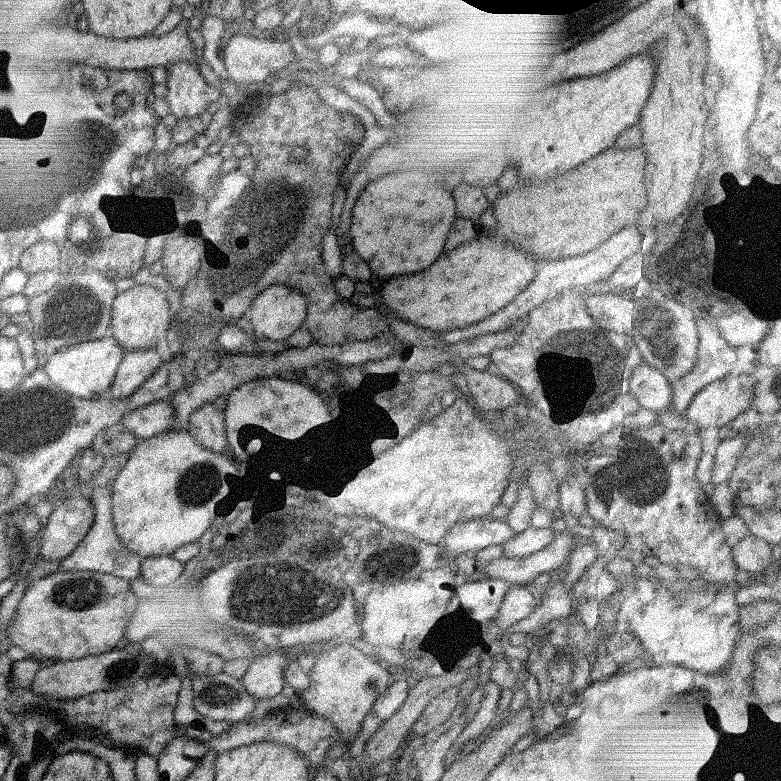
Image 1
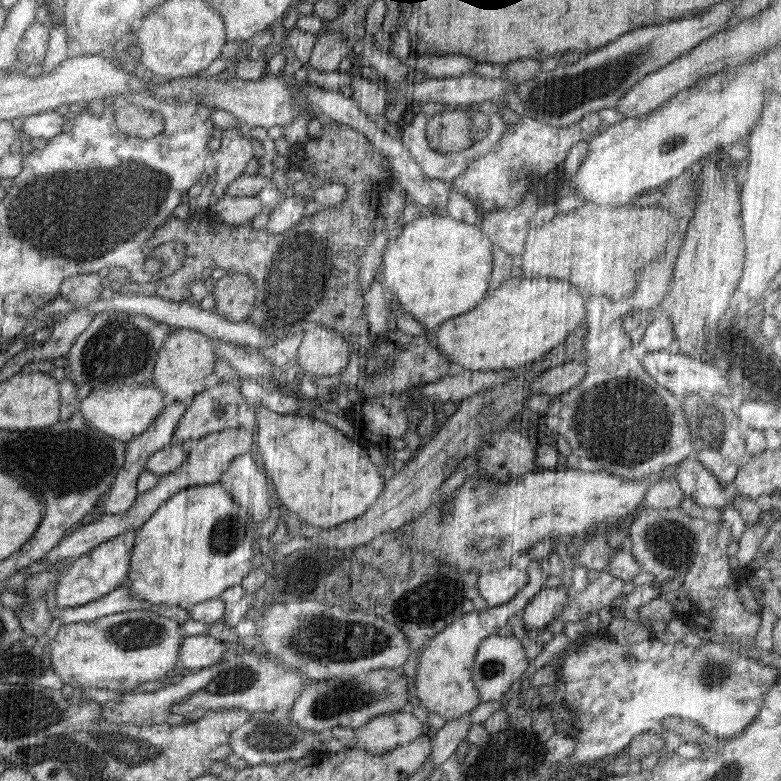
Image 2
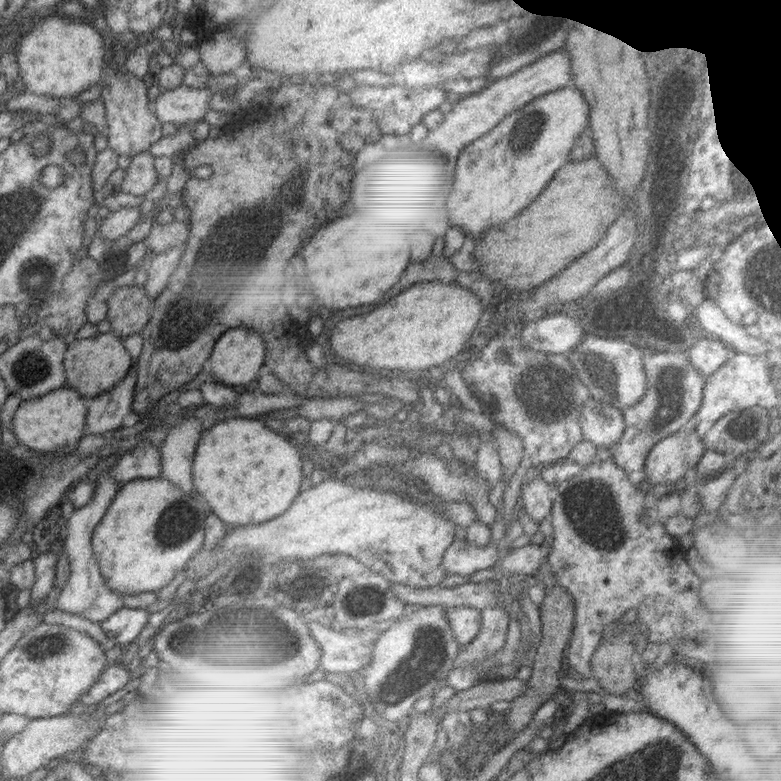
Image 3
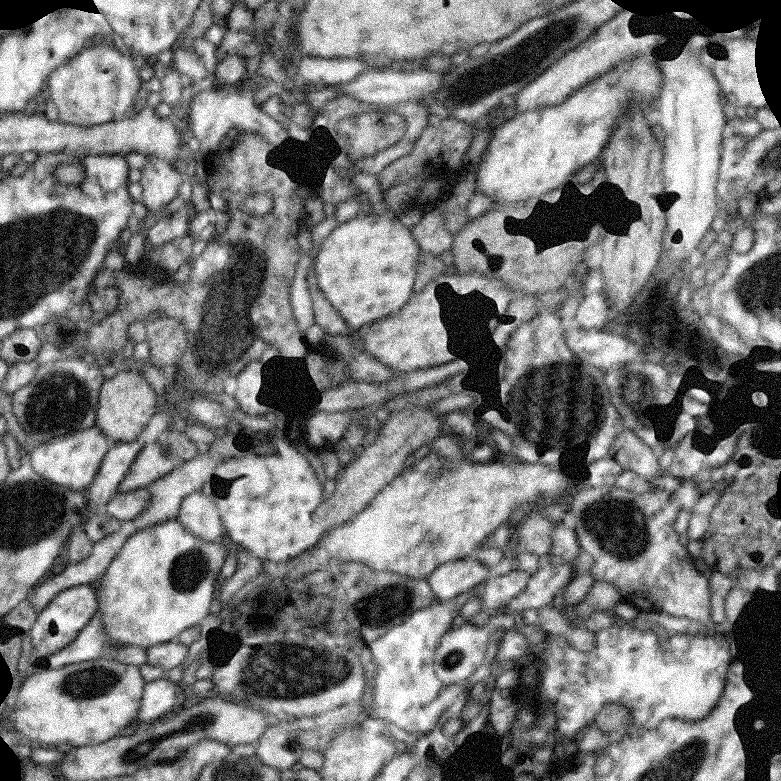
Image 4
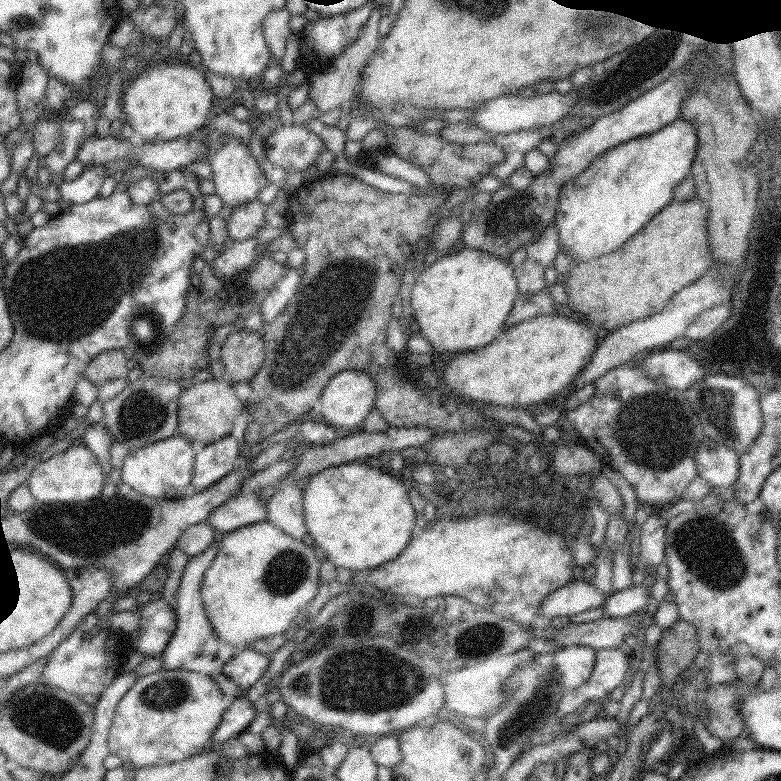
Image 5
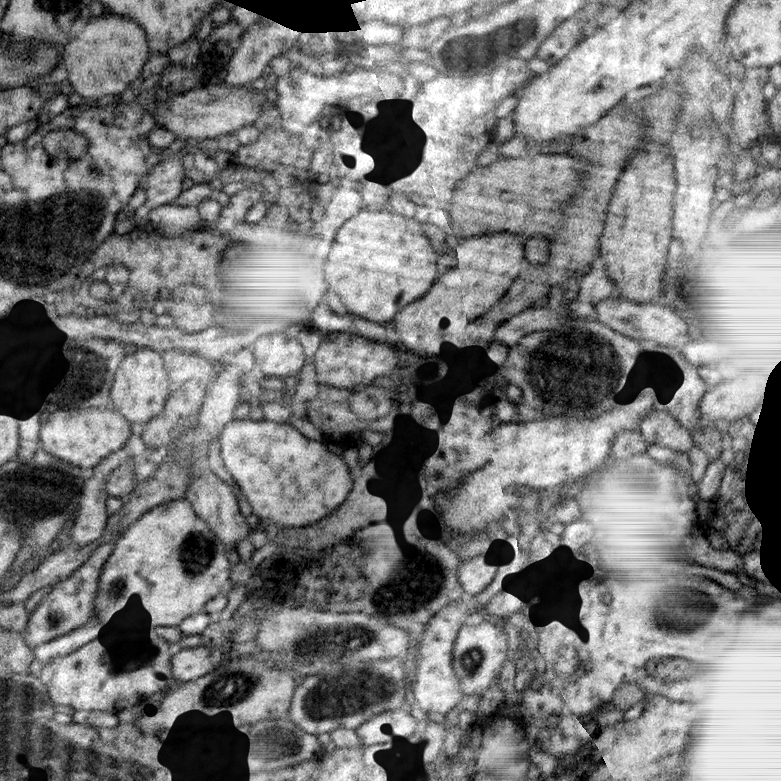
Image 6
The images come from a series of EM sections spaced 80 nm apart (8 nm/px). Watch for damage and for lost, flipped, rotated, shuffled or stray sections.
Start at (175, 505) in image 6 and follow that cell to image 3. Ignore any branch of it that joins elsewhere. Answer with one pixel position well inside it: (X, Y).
(152, 530)

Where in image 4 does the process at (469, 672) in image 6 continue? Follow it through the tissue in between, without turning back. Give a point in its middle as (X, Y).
(461, 652)

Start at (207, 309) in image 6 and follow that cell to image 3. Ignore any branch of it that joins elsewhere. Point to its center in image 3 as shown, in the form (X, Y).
(130, 308)

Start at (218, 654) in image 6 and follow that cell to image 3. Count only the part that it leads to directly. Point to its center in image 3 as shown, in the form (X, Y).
(117, 676)

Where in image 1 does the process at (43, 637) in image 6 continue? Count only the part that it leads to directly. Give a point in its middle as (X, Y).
(70, 524)

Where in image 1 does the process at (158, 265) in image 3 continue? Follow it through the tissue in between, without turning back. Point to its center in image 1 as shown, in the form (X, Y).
(232, 185)

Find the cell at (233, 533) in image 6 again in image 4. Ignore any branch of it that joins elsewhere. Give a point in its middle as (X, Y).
(199, 513)

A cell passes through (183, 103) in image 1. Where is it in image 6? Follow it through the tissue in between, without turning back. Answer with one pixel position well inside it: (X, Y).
(163, 188)

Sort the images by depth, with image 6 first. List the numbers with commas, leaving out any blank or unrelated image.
6, 2, 4, 1, 5, 3

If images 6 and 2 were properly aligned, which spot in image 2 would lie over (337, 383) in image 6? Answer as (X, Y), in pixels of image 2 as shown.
(381, 386)

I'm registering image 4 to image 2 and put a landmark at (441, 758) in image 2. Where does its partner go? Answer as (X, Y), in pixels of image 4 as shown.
(418, 780)

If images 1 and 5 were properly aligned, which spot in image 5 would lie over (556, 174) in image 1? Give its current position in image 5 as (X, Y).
(613, 238)

